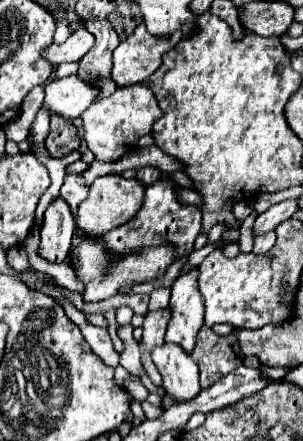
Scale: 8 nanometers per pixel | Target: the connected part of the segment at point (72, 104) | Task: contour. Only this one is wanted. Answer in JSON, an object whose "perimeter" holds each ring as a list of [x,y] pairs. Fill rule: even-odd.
{"perimeter":[[[78,75],[54,79],[44,85],[44,103],[42,107],[54,115],[64,119],[80,117],[98,95],[98,89],[92,87],[88,81],[82,81]]]}

